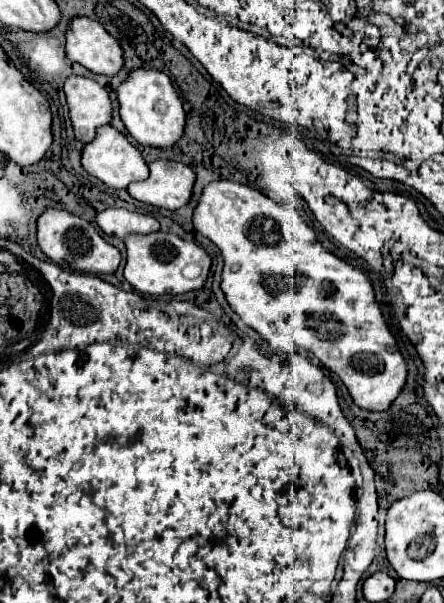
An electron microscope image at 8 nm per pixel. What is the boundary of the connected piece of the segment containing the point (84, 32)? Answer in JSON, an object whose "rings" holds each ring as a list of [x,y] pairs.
{"rings":[[[75,18],[67,28],[67,58],[93,74],[117,76],[125,64],[123,48],[99,22]]]}

